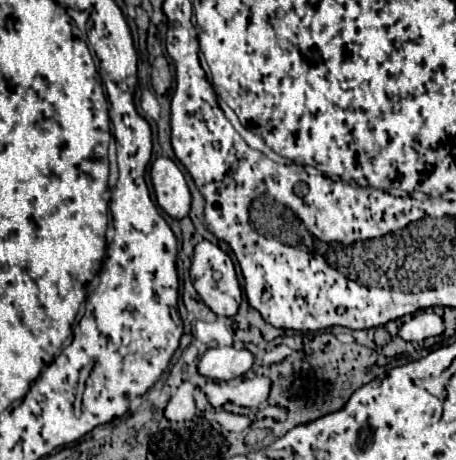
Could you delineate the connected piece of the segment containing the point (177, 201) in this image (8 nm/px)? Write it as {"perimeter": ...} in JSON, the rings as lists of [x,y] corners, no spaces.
{"perimeter":[[[161,156],[151,164],[149,174],[157,204],[173,218],[187,216],[191,206],[191,194],[185,184],[185,176],[175,166],[175,162],[167,156]]]}

